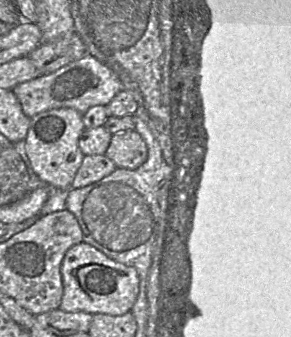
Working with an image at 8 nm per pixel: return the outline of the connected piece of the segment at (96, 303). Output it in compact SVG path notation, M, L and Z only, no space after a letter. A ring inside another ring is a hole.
M80 243L70 248L61 264L63 295L59 310L120 316L129 313L139 292L139 278L132 267L115 262L93 246Z

